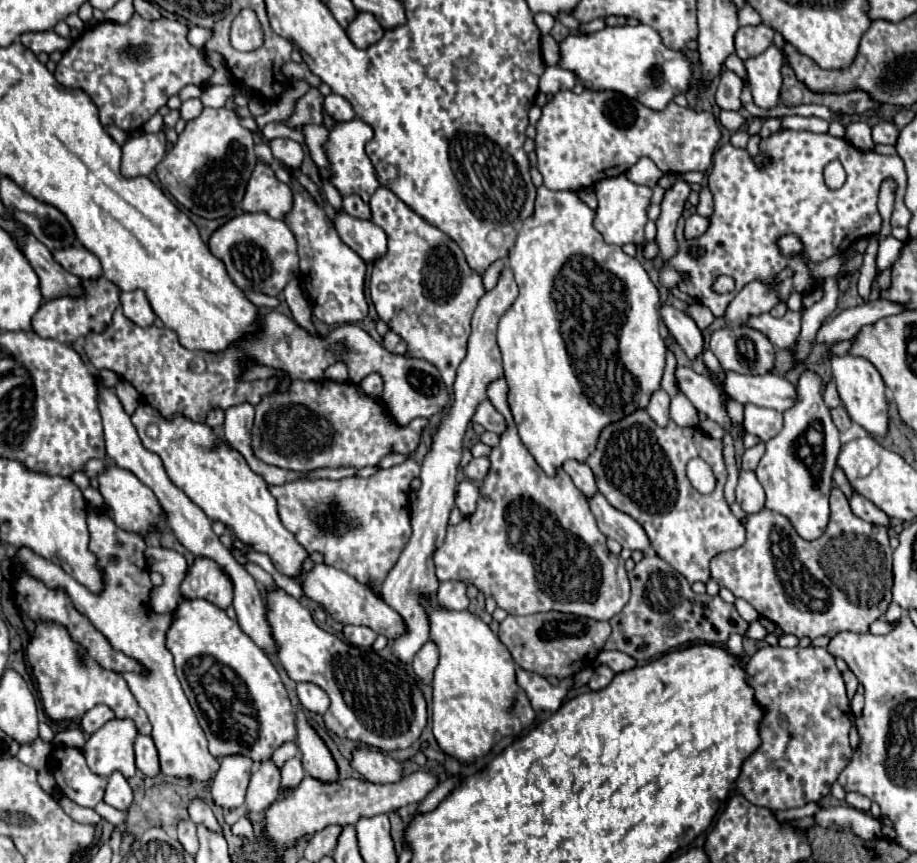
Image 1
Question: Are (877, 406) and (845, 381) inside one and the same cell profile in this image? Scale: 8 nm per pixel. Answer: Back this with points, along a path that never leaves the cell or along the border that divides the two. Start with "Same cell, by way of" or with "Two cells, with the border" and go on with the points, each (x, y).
Same cell, by way of (876, 396)

